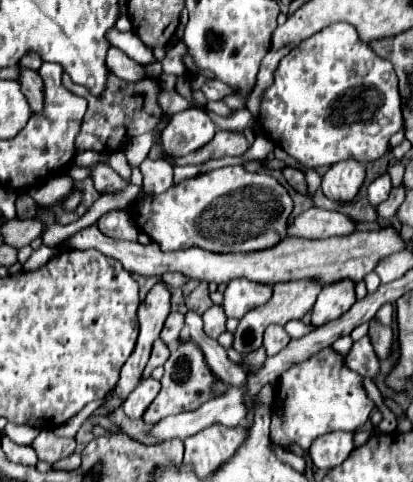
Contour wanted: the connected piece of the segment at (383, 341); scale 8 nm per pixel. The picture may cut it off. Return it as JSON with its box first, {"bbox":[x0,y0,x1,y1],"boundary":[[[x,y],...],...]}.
{"bbox":[369,320,395,360],"boundary":[[[371,320],[369,336],[373,340],[373,346],[375,346],[375,352],[377,352],[379,360],[387,360],[393,352],[393,340],[395,340],[393,330],[389,326],[381,326],[375,320]]]}

